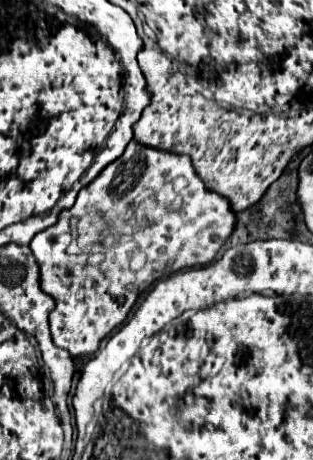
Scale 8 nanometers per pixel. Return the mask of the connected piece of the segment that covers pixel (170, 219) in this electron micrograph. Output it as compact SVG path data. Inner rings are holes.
M133 139L117 161L109 163L95 177L95 181L91 181L79 191L75 205L71 209L63 209L57 223L37 233L29 243L41 271L41 289L55 299L55 309L49 315L53 343L61 349L67 349L73 357L95 353L101 341L127 319L141 291L145 291L153 281L161 279L163 275L177 273L185 267L211 263L219 253L219 249L235 231L235 225L237 225L237 215L231 209L229 199L219 195L217 191L211 191L205 185L205 181L195 171L189 155L177 155L171 151L147 147ZM73 217L79 219L77 241L79 237L85 237L85 233L89 233L83 229L83 223L89 223L85 219L119 219L111 235L127 235L127 261L123 259L125 249L121 249L121 259L111 259L111 261L107 259L101 265L89 265L87 261L89 253L81 247L77 251L73 249L73 235L69 223Z

